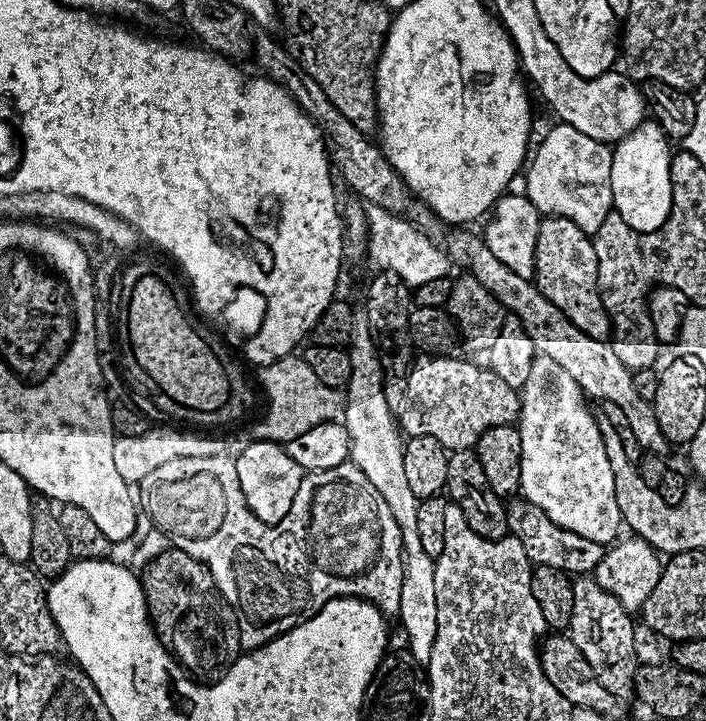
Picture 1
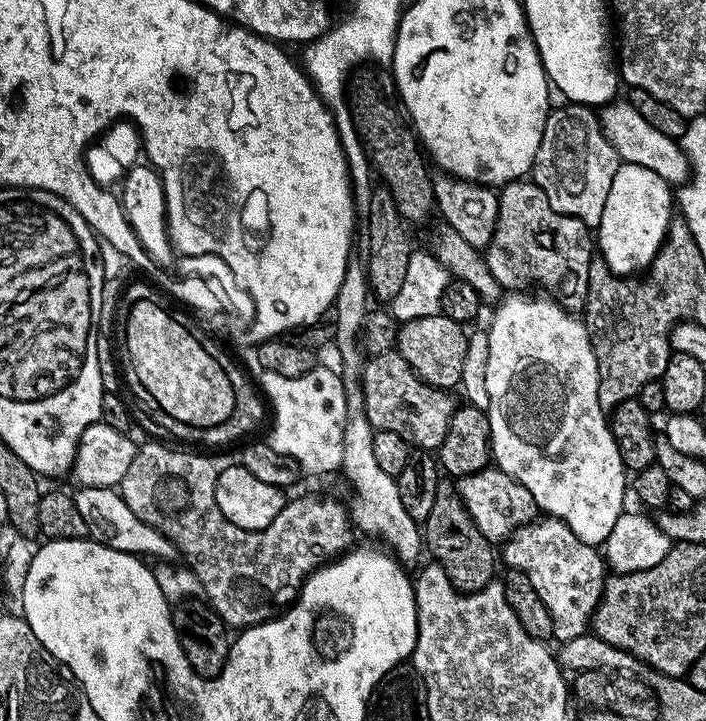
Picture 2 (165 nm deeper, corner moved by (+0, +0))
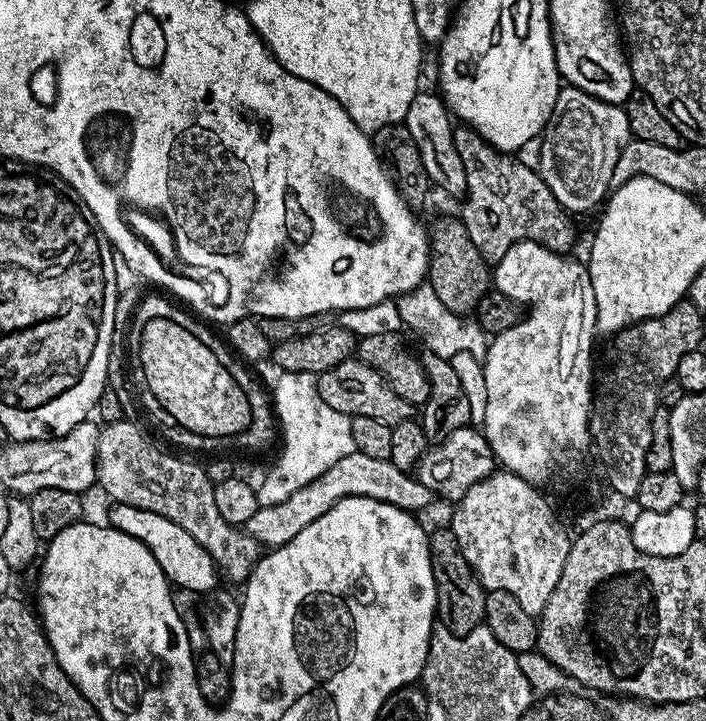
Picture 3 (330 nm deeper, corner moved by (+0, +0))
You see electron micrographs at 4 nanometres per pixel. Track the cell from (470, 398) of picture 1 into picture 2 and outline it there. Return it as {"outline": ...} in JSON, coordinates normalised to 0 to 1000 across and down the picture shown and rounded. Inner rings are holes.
{"outline":[[[559,485],[531,490],[517,503],[514,523],[517,574],[528,594],[540,599],[557,599],[595,624],[618,624],[637,596],[637,580],[646,573],[647,556],[640,556],[642,545],[627,538],[616,538],[596,527],[582,510],[575,497]]]}

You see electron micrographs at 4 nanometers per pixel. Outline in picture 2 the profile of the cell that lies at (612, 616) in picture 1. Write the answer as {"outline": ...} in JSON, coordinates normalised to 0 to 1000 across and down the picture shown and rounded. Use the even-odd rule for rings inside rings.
{"outline":[[[765,718],[755,725],[745,727],[712,750],[711,777],[712,781],[714,777],[720,781],[718,786],[724,792],[742,793],[745,802],[751,802],[751,813],[756,813],[762,829],[768,829],[768,835],[779,852],[782,881],[789,889],[797,890],[819,885],[834,875],[839,854],[856,822],[858,778],[840,756],[819,748],[813,735],[807,735],[807,730],[802,730],[786,718]]]}

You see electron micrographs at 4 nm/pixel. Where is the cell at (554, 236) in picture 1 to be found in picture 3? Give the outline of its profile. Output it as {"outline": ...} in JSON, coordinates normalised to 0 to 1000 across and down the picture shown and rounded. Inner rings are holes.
{"outline":[[[652,175],[642,182],[643,202],[660,239],[660,266],[654,273],[657,290],[650,304],[666,325],[666,336],[677,341],[677,352],[693,363],[710,361],[728,341],[741,333],[766,338],[795,352],[809,351],[816,322],[810,318],[806,295],[785,275],[779,258],[766,247],[763,237],[735,222],[735,215],[710,211],[691,200],[671,179]]]}

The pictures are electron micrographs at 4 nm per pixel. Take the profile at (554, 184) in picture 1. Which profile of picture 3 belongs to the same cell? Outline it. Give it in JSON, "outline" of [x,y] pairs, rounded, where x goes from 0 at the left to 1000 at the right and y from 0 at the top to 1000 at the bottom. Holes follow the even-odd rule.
{"outline":[[[809,119],[795,121],[763,196],[762,237],[785,275],[806,295],[848,290],[868,259],[867,243],[878,207],[891,193],[890,165],[880,146],[860,144]]]}

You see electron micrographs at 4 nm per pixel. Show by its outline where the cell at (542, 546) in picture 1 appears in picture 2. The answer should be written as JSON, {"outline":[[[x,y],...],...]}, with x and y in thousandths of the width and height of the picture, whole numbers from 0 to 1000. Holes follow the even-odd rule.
{"outline":[[[693,646],[680,655],[650,662],[649,681],[652,695],[669,720],[669,728],[698,752],[718,749],[725,739],[761,720],[762,706],[745,674],[735,671],[727,660],[717,657],[710,649]]]}

